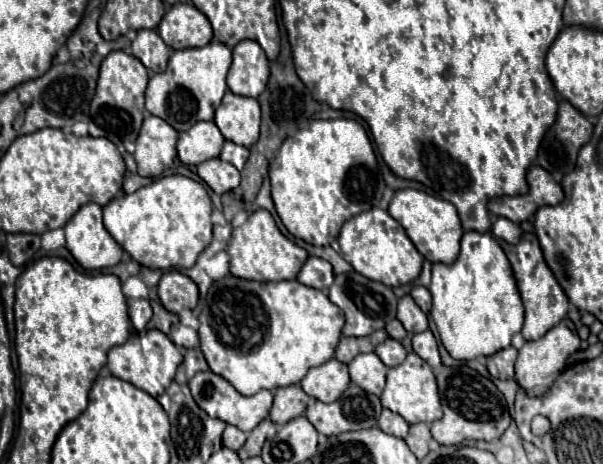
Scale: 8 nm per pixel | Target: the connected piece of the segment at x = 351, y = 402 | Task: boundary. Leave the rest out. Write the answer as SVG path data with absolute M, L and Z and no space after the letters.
M350 385L334 403L326 405L322 401L312 401L304 415L318 433L332 437L344 431L376 427L378 421L374 409L378 409L378 397L364 393L356 385Z

